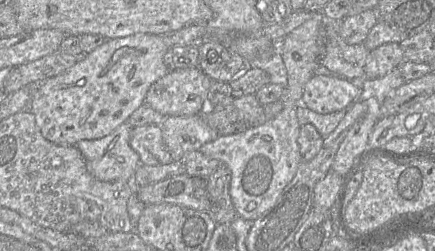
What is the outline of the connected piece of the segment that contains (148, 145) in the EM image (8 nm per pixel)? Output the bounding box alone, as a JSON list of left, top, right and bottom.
[129,124,172,166]

